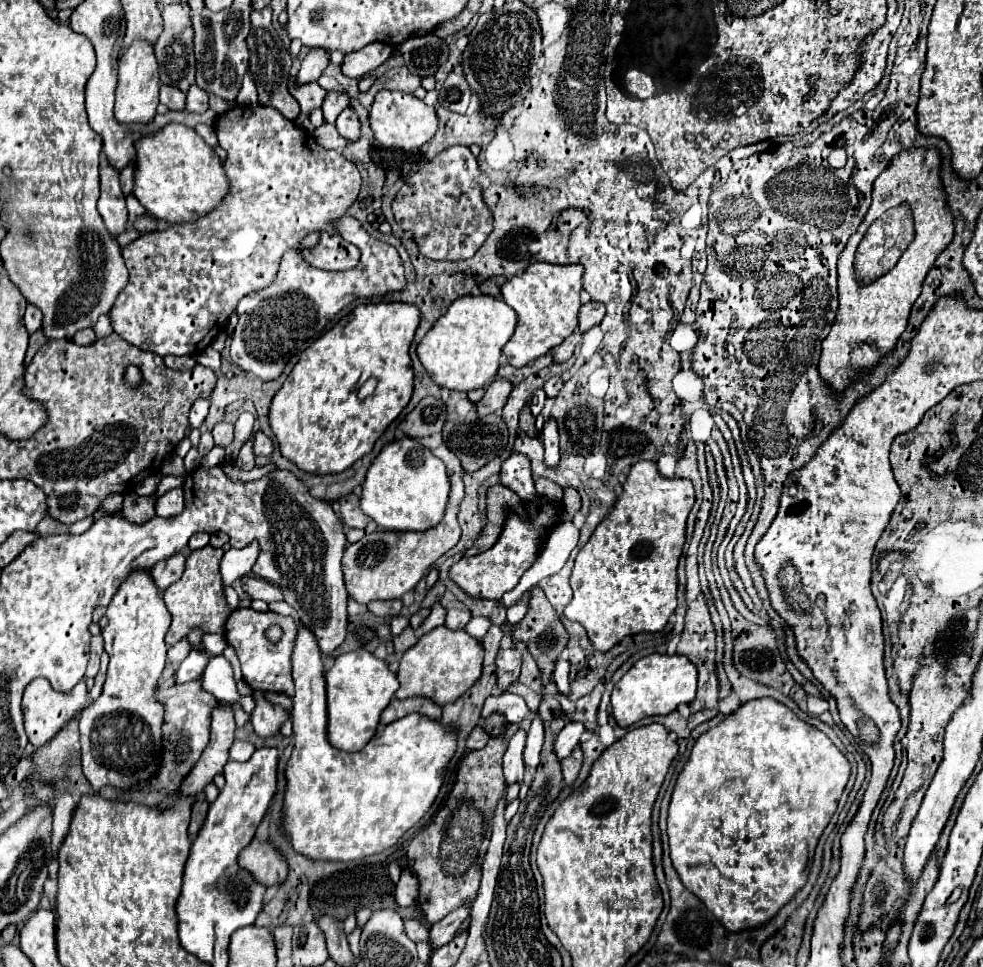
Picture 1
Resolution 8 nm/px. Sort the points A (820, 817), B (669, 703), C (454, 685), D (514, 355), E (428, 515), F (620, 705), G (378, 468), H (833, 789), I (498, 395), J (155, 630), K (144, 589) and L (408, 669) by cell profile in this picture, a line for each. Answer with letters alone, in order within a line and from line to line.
A H
B F
C L
D
E G
I
J K

